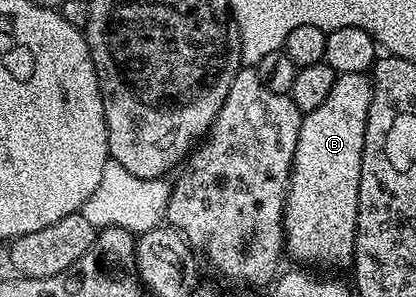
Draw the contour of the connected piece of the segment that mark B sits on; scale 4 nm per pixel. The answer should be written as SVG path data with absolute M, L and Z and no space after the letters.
M342 72L337 74L334 87L330 89L330 95L318 109L307 112L301 118L298 129L298 145L292 158L292 170L288 176L288 194L284 197L284 246L287 258L297 259L297 264L312 265L308 263L333 263L336 267L347 268L352 262L352 250L356 247L356 218L358 217L358 185L360 184L360 174L362 173L362 149L364 148L364 138L366 137L366 117L370 107L370 97L372 96L372 83L365 72Z

